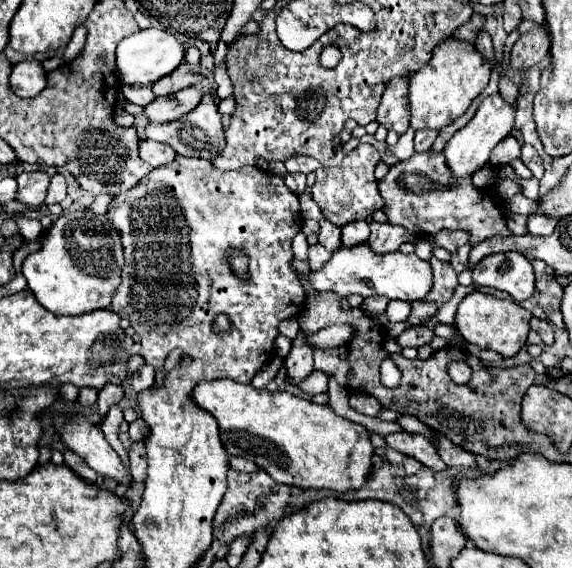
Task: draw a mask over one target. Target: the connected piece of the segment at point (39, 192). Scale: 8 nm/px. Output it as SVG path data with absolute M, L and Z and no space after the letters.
M39 169L37 171L23 171L21 175L17 175L19 201L39 207L45 201L49 181L51 181L51 177L45 171L39 171Z

